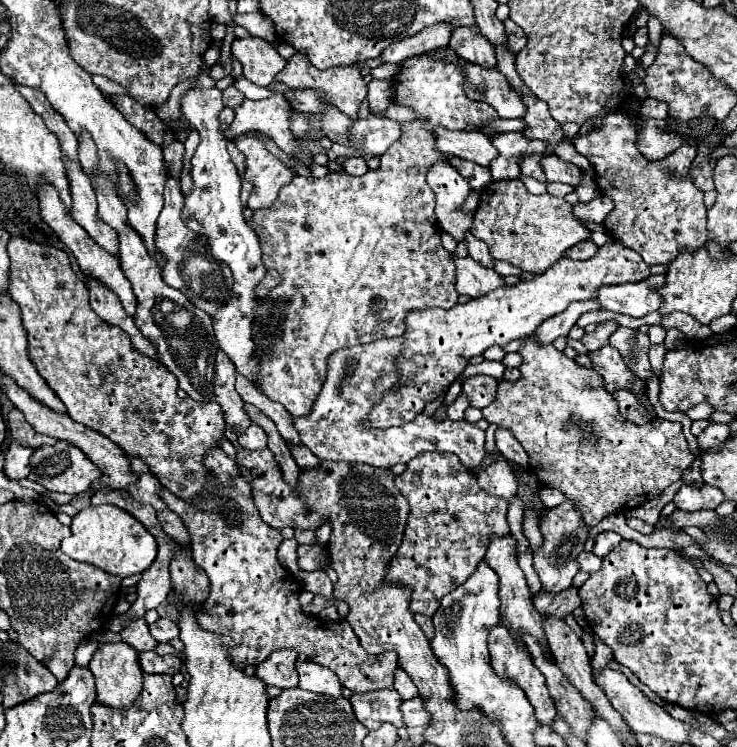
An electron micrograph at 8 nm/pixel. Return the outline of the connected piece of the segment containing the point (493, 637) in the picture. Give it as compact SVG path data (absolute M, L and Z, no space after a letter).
M499 624L489 630L487 644L489 644L489 652L491 652L491 666L497 670L497 674L513 676L515 682L527 694L531 706L535 708L535 714L537 714L539 722L541 724L551 724L557 710L553 706L553 700L549 698L549 690L545 686L545 676L533 666L533 660L529 658L529 650L521 650L521 646L517 646L517 642L513 642L513 638L509 638L509 630L505 630L505 626L499 626Z

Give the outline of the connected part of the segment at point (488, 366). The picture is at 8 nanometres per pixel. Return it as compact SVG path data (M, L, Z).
M483 360L481 364L472 365L468 364L460 376L460 379L464 381L470 376L477 374L487 374L487 376L493 376L497 380L503 378L503 372L505 372L505 366L501 362L489 362L489 360Z

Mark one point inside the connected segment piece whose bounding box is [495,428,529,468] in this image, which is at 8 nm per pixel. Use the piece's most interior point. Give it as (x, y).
(507, 444)

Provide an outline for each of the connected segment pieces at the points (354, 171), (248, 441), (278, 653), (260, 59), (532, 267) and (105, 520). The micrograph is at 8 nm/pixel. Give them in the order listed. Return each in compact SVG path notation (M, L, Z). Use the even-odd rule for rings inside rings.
M347 158L347 160L343 162L343 168L345 168L345 172L351 174L351 176L363 176L363 174L369 170L367 164L365 164L365 158Z
M251 424L245 432L239 436L239 444L247 450L261 450L267 446L267 435L264 430L255 424Z
M275 650L257 666L257 676L267 686L279 686L279 688L295 688L297 686L297 652L295 650Z
M255 36L235 38L231 54L241 62L243 76L257 86L269 86L275 74L285 66L285 60L277 54L273 44Z
M521 180L491 182L485 186L485 190L481 190L481 202L473 214L473 226L469 232L489 246L495 260L509 262L523 268L525 272L541 274L553 266L571 246L591 238L587 226L577 220L571 210L573 206L563 198L549 194L529 194Z
M103 504L95 508L83 508L77 516L73 516L71 536L61 542L61 550L77 562L87 562L105 570L107 574L125 578L141 574L153 564L157 556L157 542L129 512L111 504Z

